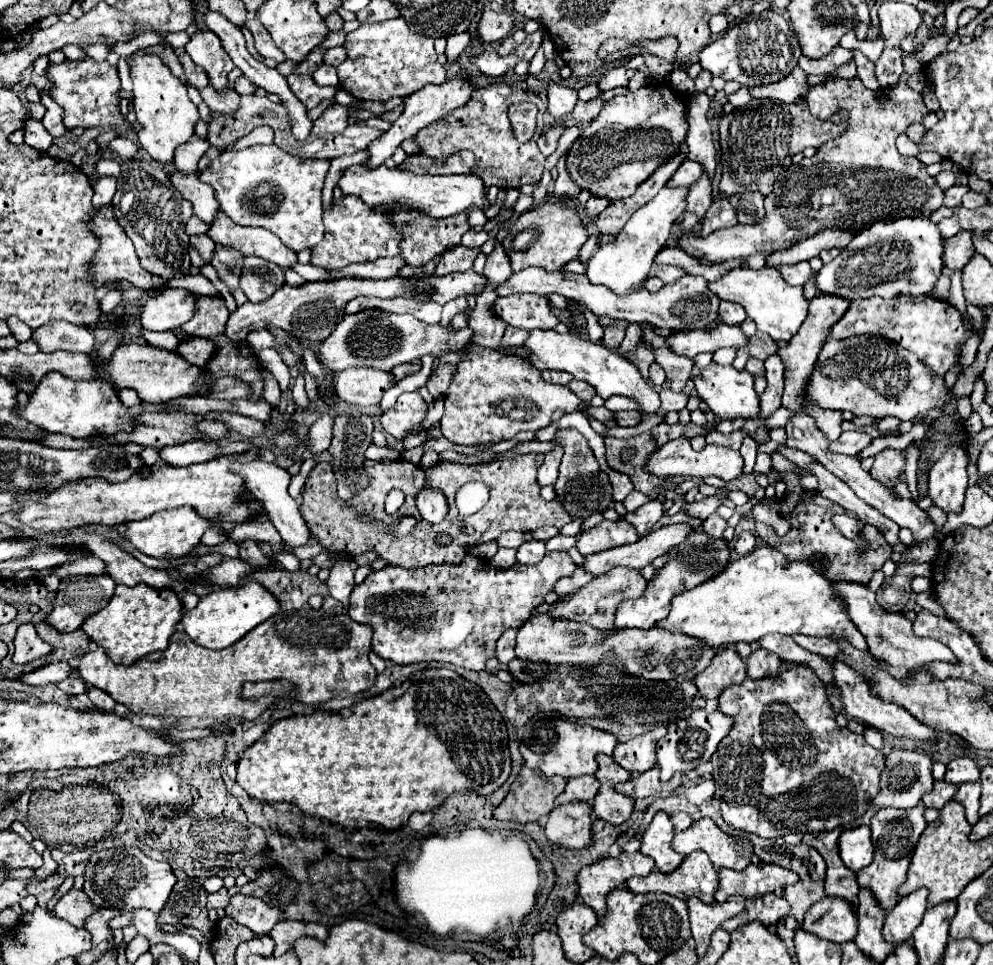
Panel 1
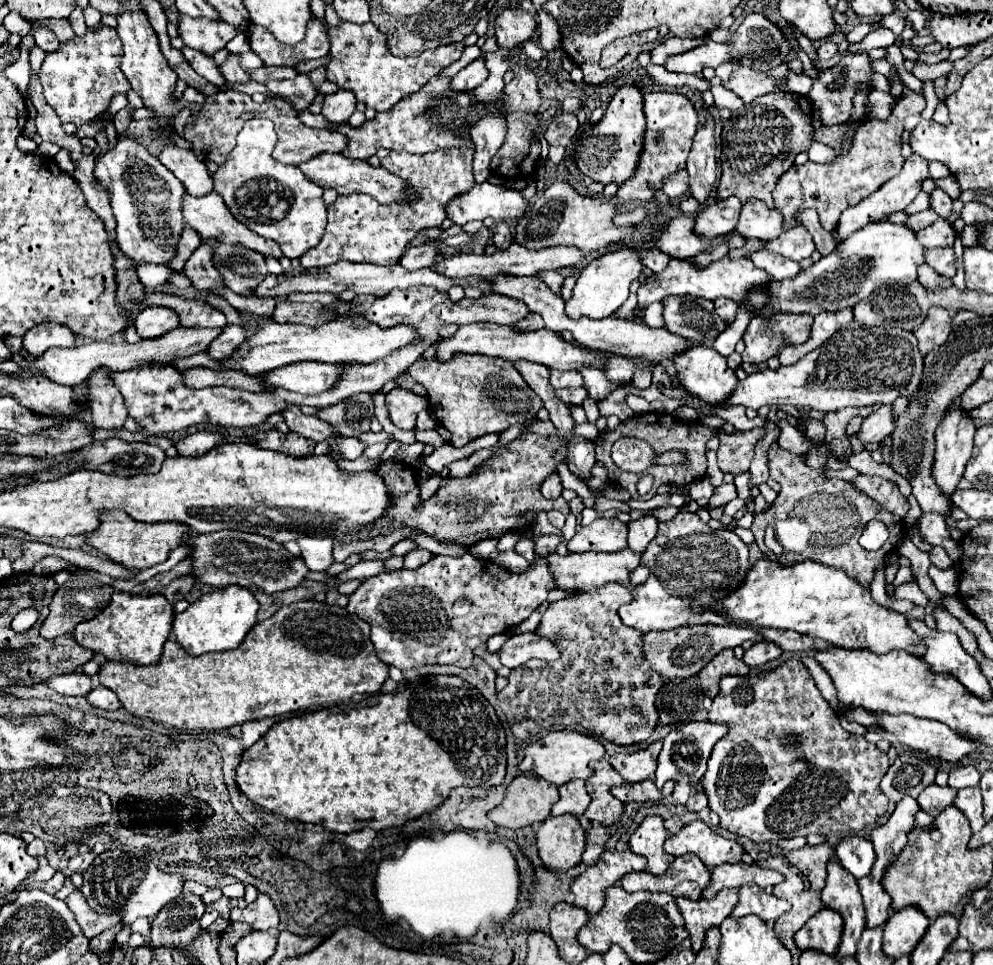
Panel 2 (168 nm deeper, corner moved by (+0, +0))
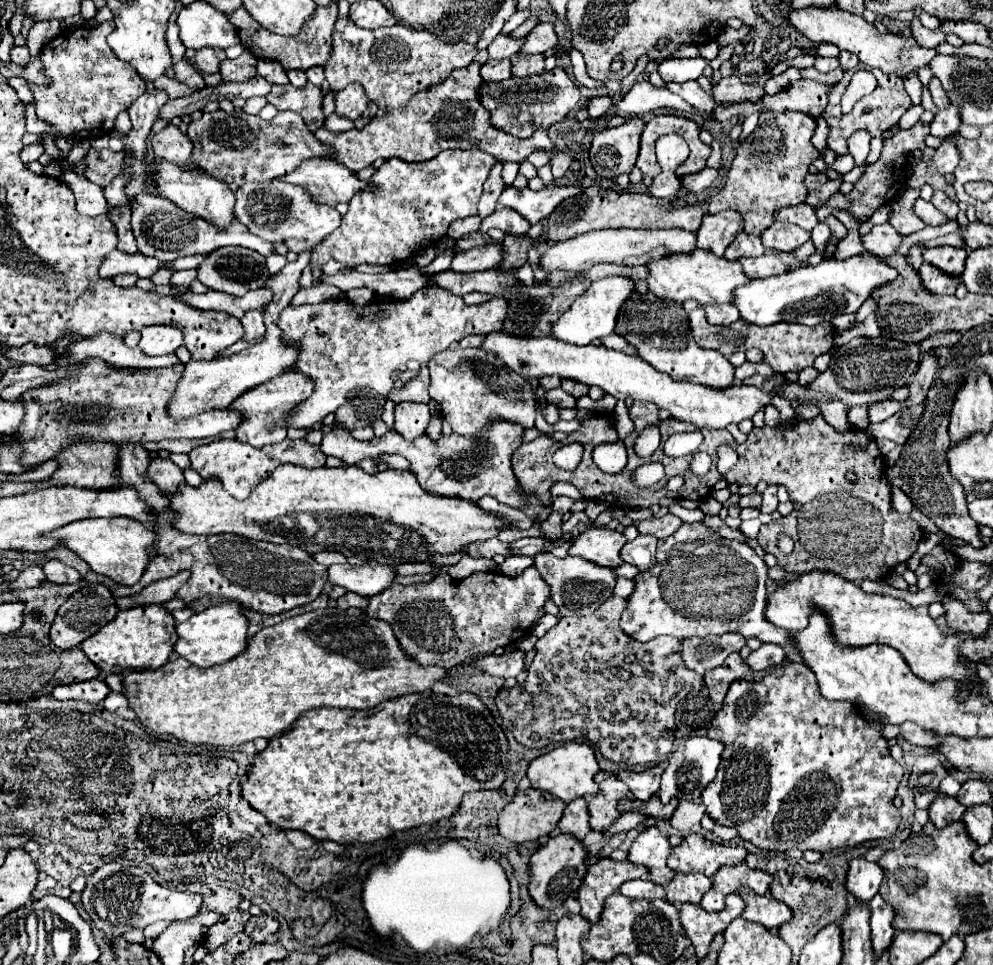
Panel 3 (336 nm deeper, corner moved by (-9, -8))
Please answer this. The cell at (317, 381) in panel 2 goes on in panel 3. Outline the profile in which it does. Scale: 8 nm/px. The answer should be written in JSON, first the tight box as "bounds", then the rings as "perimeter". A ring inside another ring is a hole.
{"bounds":[228,372,314,448],"perimeter":[[[290,372],[284,376],[276,376],[268,380],[266,384],[258,384],[256,388],[240,394],[228,408],[236,408],[236,412],[244,412],[244,424],[236,428],[236,438],[240,438],[244,444],[250,444],[252,448],[264,448],[268,444],[278,444],[286,438],[288,426],[284,424],[284,416],[300,404],[300,400],[306,400],[310,392],[314,390],[312,378],[300,372]]]}

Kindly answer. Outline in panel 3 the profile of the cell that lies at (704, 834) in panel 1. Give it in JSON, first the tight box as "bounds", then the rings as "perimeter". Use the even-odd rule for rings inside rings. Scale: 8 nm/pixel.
{"bounds":[668,834,746,876],"perimeter":[[[688,834],[680,846],[672,848],[668,856],[668,868],[674,872],[702,872],[714,876],[720,866],[738,866],[746,858],[744,846],[724,846],[702,838],[700,834]]]}

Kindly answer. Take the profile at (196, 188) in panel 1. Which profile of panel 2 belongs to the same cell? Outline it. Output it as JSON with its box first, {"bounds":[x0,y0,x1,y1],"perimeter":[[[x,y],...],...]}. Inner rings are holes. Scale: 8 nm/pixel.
{"bounds":[159,144,213,196],"perimeter":[[[175,144],[163,148],[159,160],[179,178],[191,196],[205,196],[213,192],[213,178],[207,172],[207,166],[191,152],[181,150]]]}

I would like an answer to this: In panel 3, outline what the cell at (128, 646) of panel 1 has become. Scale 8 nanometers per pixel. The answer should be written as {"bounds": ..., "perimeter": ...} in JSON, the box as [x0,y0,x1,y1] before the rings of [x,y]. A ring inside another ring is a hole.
{"bounds":[80,606,178,674],"perimeter":[[[136,606],[130,610],[118,612],[116,620],[112,620],[112,624],[106,624],[100,632],[96,632],[96,636],[90,636],[88,640],[84,640],[84,644],[80,644],[80,648],[96,664],[96,668],[104,674],[110,674],[112,670],[156,670],[156,668],[164,666],[168,662],[168,656],[172,654],[172,648],[178,640],[174,628],[176,628],[176,622],[164,606]]]}

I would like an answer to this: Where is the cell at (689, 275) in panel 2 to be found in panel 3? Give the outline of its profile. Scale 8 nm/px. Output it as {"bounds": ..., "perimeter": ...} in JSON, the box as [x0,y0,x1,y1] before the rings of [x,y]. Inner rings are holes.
{"bounds":[646,248,748,306],"perimeter":[[[700,248],[692,250],[690,254],[670,254],[660,260],[650,260],[646,264],[648,268],[648,288],[664,298],[664,300],[674,300],[674,302],[684,302],[688,298],[694,298],[700,306],[706,304],[720,304],[720,302],[732,302],[732,292],[736,286],[746,284],[748,276],[744,276],[740,262],[730,262],[726,258],[720,258],[712,252],[704,252]]]}

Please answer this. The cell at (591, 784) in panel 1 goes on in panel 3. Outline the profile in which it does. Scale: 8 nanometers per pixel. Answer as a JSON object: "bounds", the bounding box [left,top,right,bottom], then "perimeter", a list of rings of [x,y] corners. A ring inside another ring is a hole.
{"bounds":[558,798,590,840],"perimeter":[[[576,798],[572,804],[564,808],[564,816],[558,822],[558,830],[562,834],[572,834],[578,840],[584,840],[584,836],[590,832],[590,814],[588,814],[588,804],[584,798]]]}

